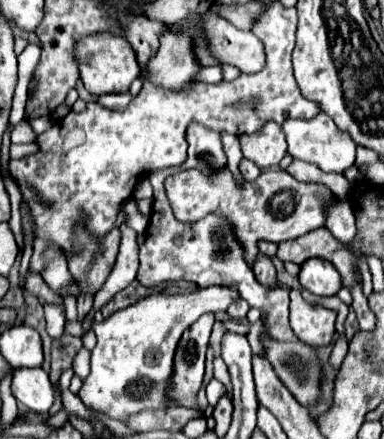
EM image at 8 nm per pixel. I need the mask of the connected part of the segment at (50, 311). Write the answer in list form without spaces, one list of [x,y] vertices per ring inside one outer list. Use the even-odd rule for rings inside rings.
[[[50,304],[44,305],[44,317],[46,321],[46,331],[52,339],[59,339],[64,335],[64,325],[66,322],[64,311],[59,306]]]

